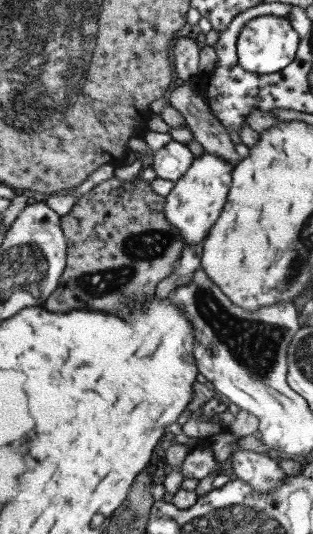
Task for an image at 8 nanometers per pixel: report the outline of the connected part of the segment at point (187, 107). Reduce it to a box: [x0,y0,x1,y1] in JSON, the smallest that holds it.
[166,84,241,169]

